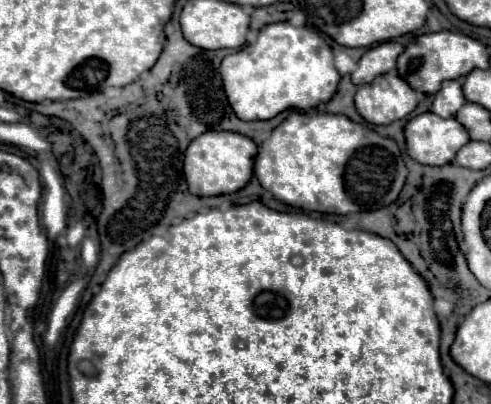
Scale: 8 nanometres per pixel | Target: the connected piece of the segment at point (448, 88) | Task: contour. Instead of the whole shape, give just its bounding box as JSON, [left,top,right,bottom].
[432,81,466,117]

